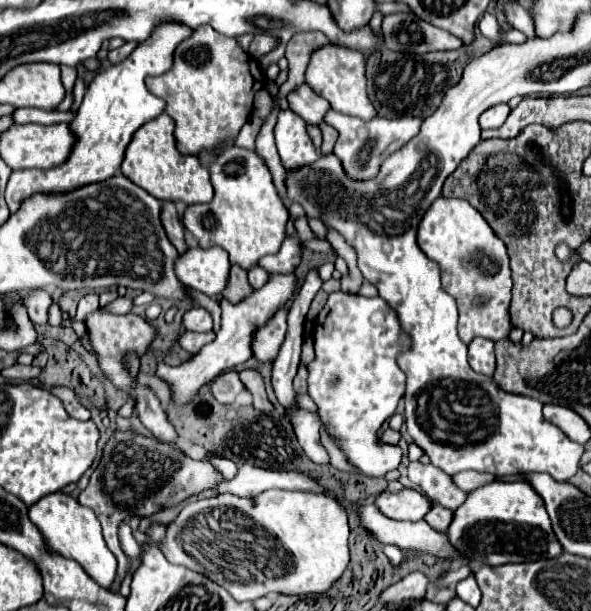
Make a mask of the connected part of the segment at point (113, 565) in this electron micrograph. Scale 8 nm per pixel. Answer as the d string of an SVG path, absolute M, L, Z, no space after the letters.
M58 491L44 496L34 506L30 506L28 516L44 534L49 550L58 552L66 558L78 560L78 564L97 584L106 589L111 587L116 576L117 560L108 550L102 526L92 509L80 506L72 496Z

